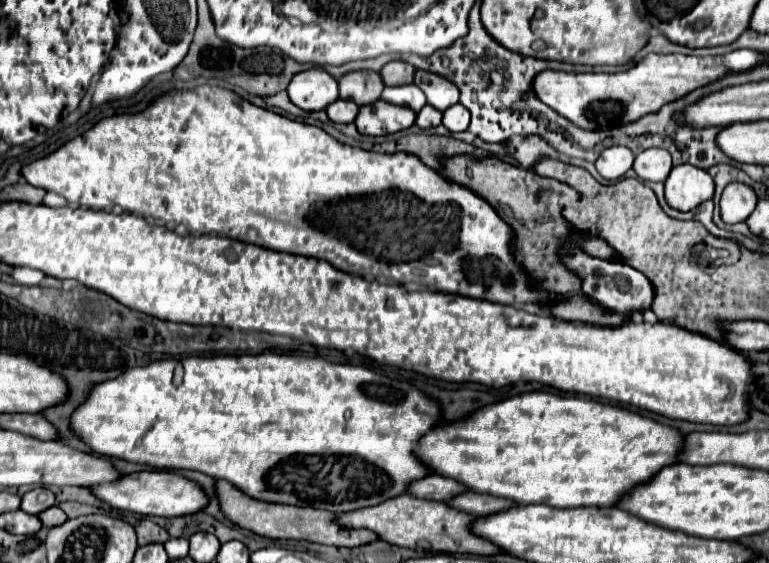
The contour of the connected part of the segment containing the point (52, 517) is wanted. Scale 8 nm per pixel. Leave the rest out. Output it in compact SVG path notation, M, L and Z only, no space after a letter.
M52 506L52 508L44 510L44 512L40 512L40 514L38 514L38 518L40 518L40 520L42 520L42 524L44 524L44 526L48 526L48 528L58 526L58 524L62 524L64 520L68 520L68 516L66 516L58 506Z

